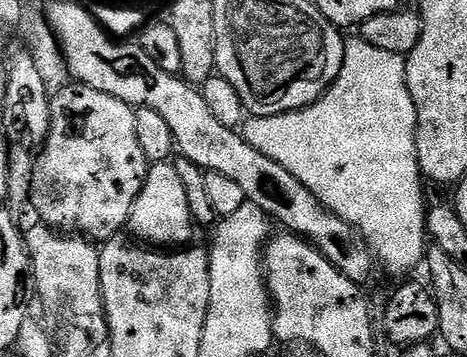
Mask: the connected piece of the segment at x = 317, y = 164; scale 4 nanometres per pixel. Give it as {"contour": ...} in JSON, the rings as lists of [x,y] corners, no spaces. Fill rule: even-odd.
{"contour":[[[359,36],[344,43],[342,72],[314,104],[289,114],[249,117],[243,123],[244,139],[262,156],[278,160],[286,172],[294,172],[327,210],[346,220],[368,242],[381,263],[392,270],[412,270],[426,254],[426,205],[420,161],[416,155],[416,109],[406,84],[406,58],[403,54],[382,52]]]}

